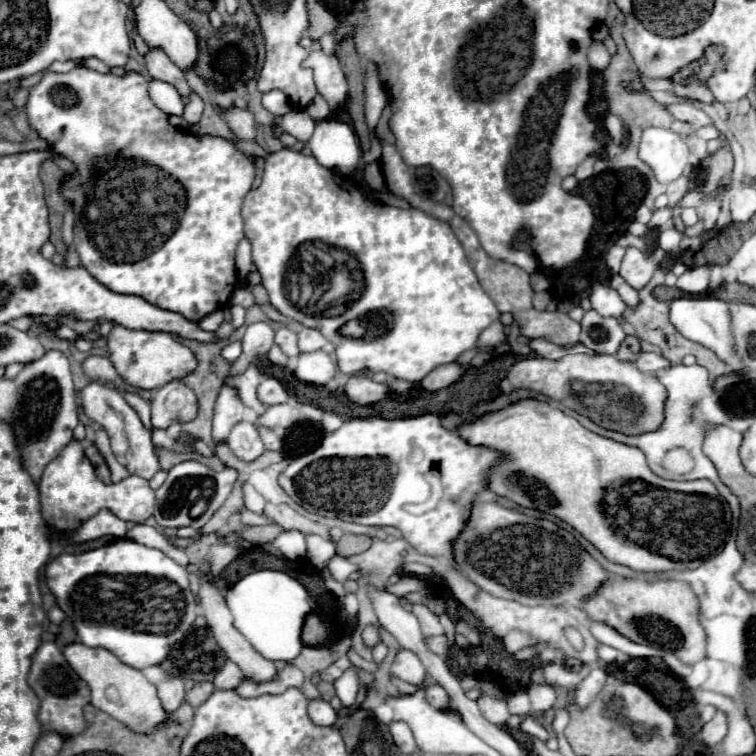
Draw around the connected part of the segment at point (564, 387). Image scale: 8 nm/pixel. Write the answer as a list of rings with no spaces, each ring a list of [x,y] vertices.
[[[569,353],[557,361],[541,357],[525,359],[511,367],[509,381],[515,389],[531,389],[535,393],[549,395],[551,399],[561,401],[565,407],[591,419],[595,425],[625,435],[657,431],[665,419],[667,389],[655,375],[641,373],[635,363],[619,361],[615,355]]]

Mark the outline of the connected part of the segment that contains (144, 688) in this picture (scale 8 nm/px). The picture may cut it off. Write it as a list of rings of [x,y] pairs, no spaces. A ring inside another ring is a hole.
[[[79,641],[65,645],[63,655],[67,659],[67,663],[73,667],[73,671],[77,671],[77,675],[81,675],[81,679],[85,679],[91,687],[91,703],[105,711],[107,715],[111,715],[113,719],[125,723],[131,731],[137,733],[153,733],[157,723],[165,721],[169,717],[169,713],[165,713],[165,709],[161,707],[161,701],[157,699],[157,689],[155,685],[151,685],[141,671],[121,663],[111,651],[101,649],[101,647],[87,647]]]

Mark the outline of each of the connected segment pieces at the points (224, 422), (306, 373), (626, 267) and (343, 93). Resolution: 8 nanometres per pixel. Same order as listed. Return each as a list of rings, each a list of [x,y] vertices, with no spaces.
[[[229,385],[221,387],[221,393],[215,401],[215,417],[213,417],[213,441],[225,443],[229,437],[229,431],[239,421],[253,421],[255,413],[247,409],[239,397],[237,391]]]
[[[313,351],[313,353],[299,355],[295,375],[305,383],[327,385],[333,379],[335,369],[337,369],[337,365],[331,355],[327,355],[323,351]]]
[[[627,247],[625,257],[621,261],[621,271],[619,275],[633,287],[633,289],[641,289],[645,287],[645,283],[649,283],[653,271],[657,269],[657,263],[661,263],[661,259],[667,253],[663,249],[657,249],[651,255],[645,255],[643,251],[635,249],[635,247]]]
[[[315,49],[303,61],[303,67],[309,67],[315,73],[317,93],[327,101],[331,111],[337,111],[347,101],[347,79],[341,69],[341,63],[335,55]]]

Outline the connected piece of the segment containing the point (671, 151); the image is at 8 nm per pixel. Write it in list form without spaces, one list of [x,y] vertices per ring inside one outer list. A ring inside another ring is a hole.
[[[649,127],[643,131],[639,143],[639,159],[651,167],[657,181],[675,181],[683,173],[687,157],[689,147],[675,131],[661,127]]]

